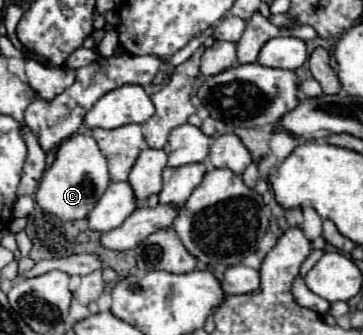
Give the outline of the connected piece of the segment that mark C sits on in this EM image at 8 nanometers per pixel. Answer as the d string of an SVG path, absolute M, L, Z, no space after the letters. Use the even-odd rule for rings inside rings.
M74 133L72 137L68 137L58 145L54 163L44 171L40 179L36 191L36 203L44 211L60 217L62 221L76 221L84 219L96 207L108 185L110 185L110 175L106 159L100 153L94 137L84 133Z

